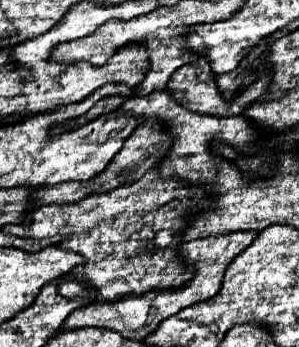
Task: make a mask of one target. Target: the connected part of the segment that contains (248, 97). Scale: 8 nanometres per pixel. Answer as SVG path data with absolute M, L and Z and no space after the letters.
M199 57L197 61L193 63L187 63L183 67L179 67L173 75L171 75L171 81L167 83L167 91L169 95L183 107L183 109L189 109L193 113L203 113L203 115L215 115L215 117L233 117L233 115L241 115L245 111L245 107L249 107L253 101L259 101L267 89L271 87L269 85L271 79L267 77L267 73L259 73L259 77L247 85L243 91L239 91L235 97L231 99L225 99L223 93L219 91L219 85L217 85L217 75L211 73L211 65L207 61L207 57Z

